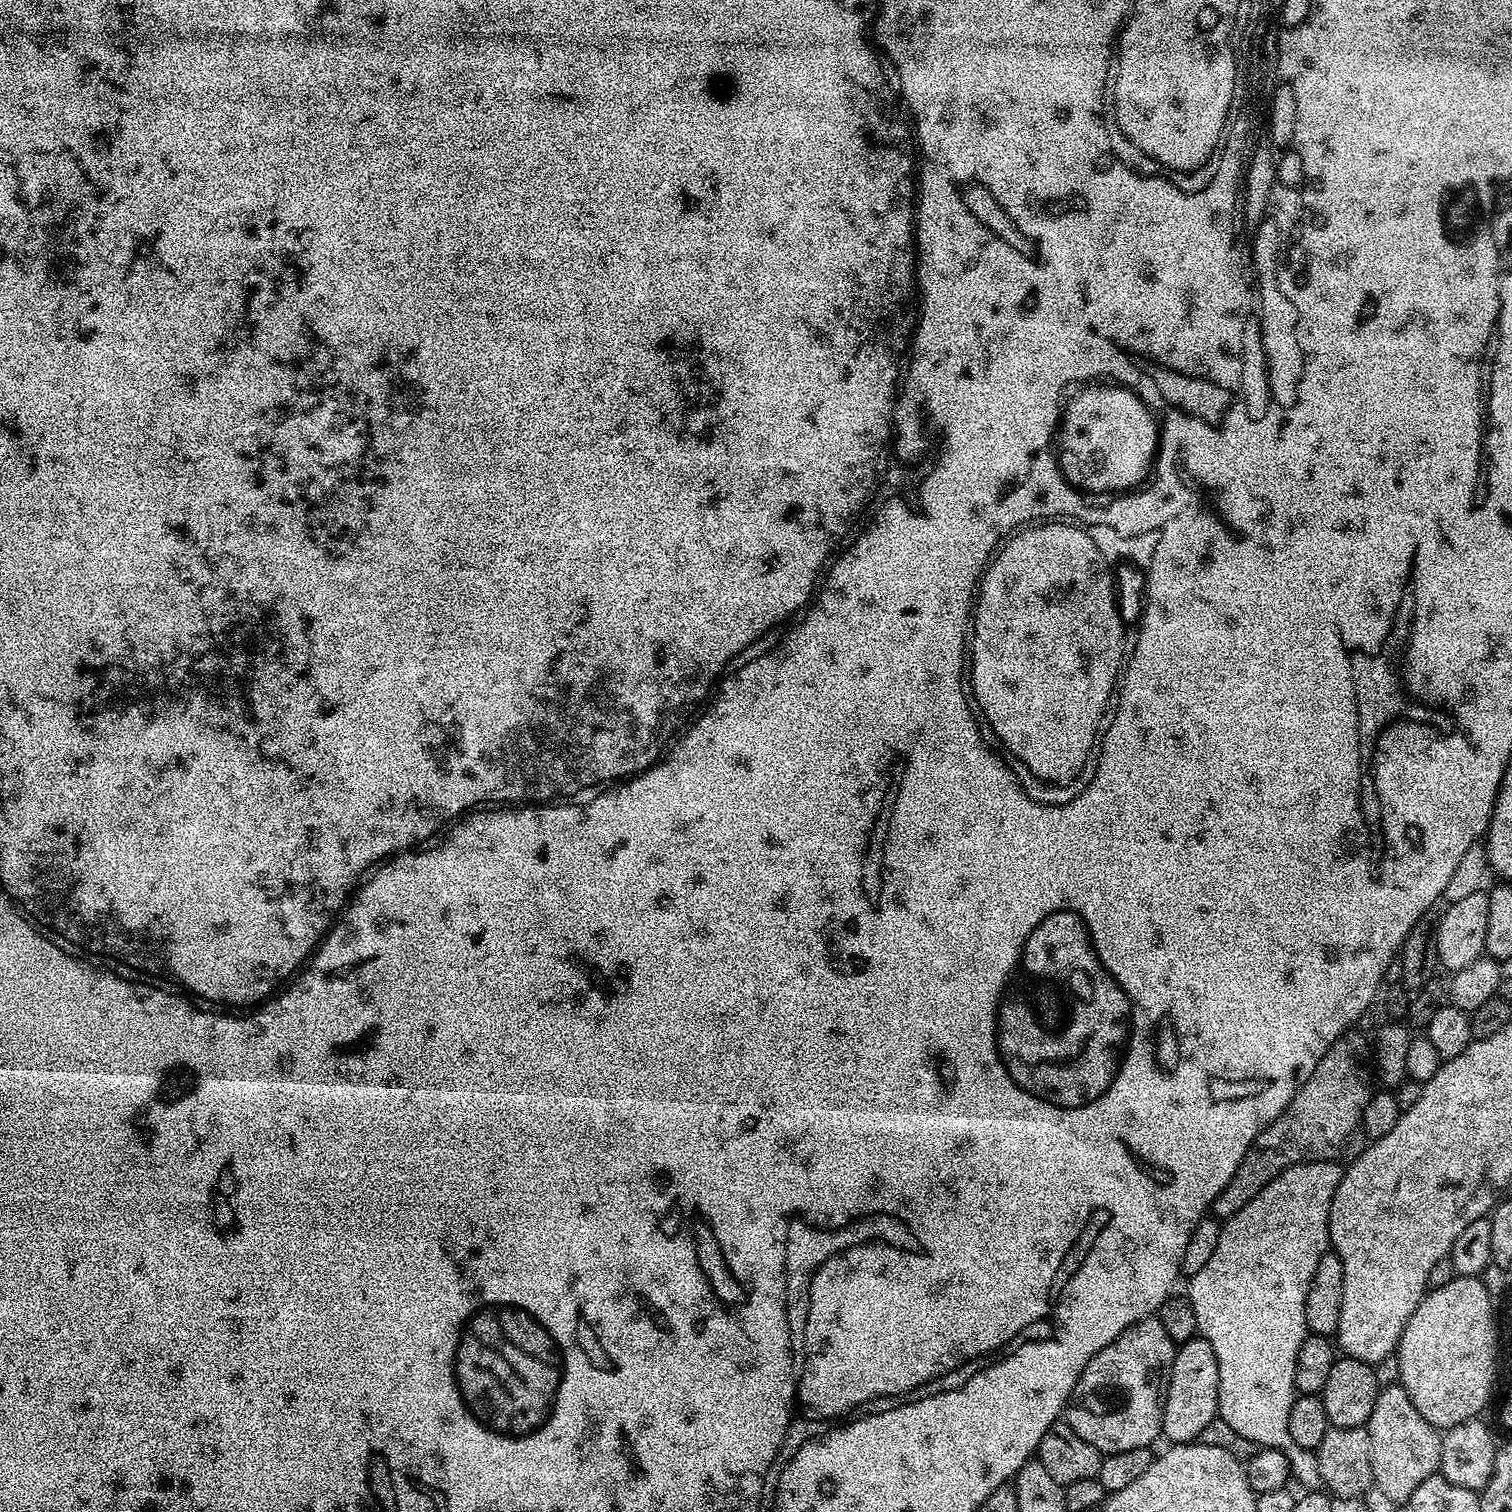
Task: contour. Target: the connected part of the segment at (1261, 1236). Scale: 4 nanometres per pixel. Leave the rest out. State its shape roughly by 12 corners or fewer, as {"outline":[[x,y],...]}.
{"outline":[[1339,1163],[1292,1164],[1187,1281],[1218,1416],[1282,1451]]}

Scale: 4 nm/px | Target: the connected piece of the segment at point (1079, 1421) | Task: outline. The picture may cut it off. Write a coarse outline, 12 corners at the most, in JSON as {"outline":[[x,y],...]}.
{"outline":[[1159,1318],[1086,1362],[1063,1423],[1102,1454],[1155,1445],[1177,1345]]}

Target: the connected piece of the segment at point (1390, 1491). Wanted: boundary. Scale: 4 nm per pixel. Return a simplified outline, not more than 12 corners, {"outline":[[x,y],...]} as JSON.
{"outline":[[1400,1383],[1368,1423],[1375,1491],[1398,1506],[1437,1475],[1441,1433]]}

